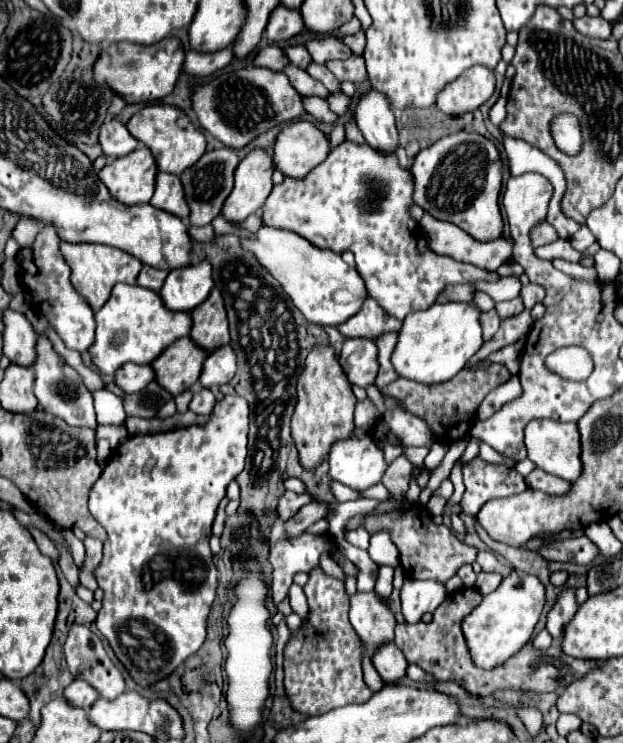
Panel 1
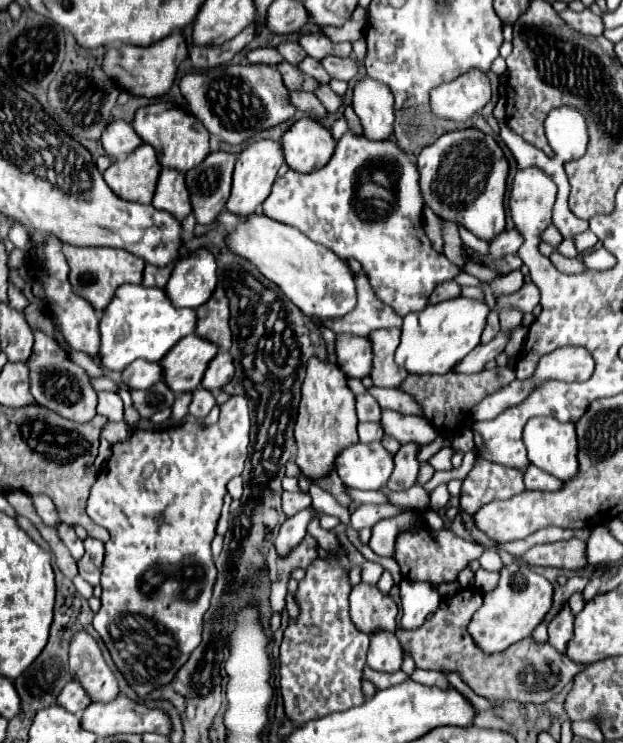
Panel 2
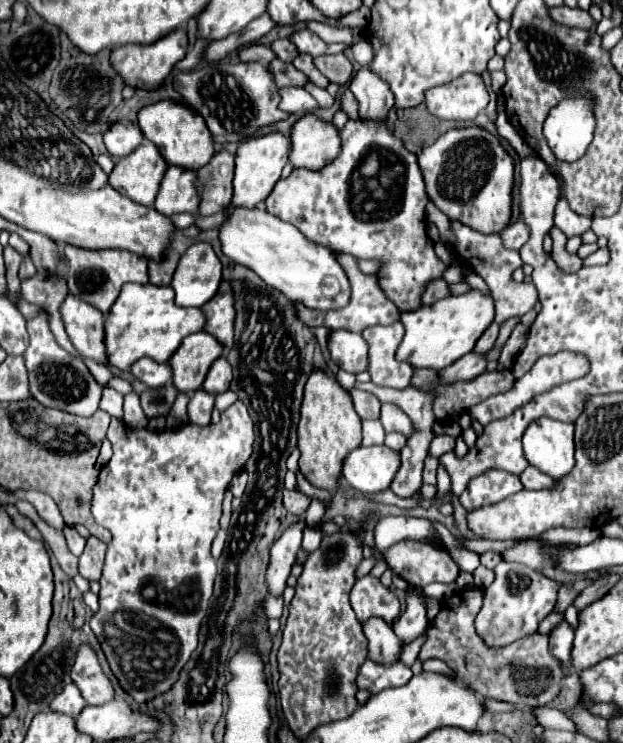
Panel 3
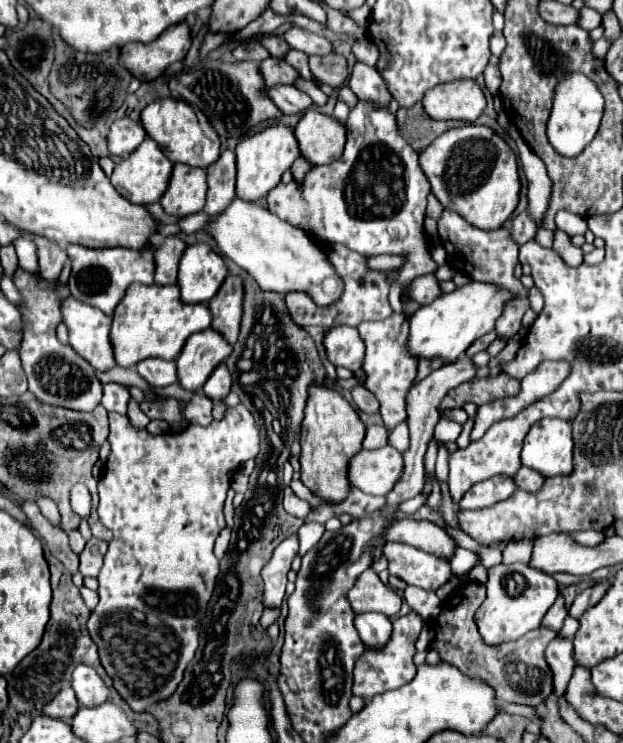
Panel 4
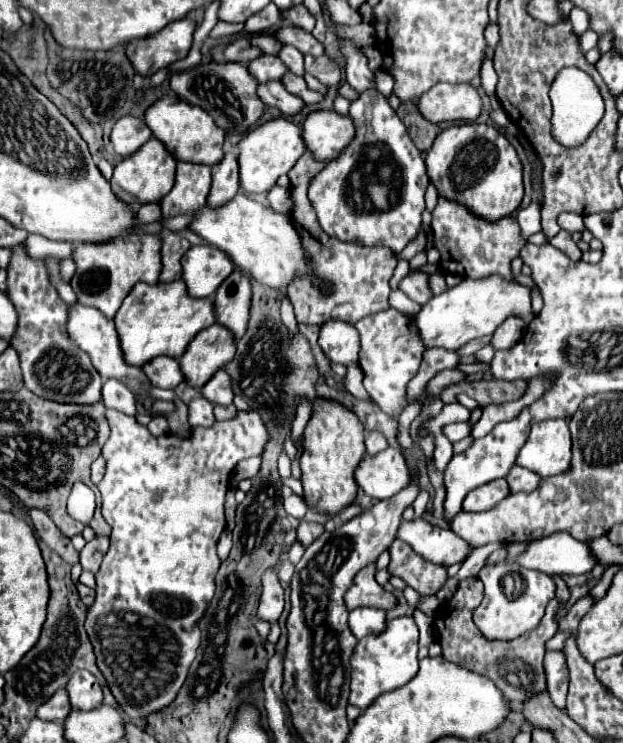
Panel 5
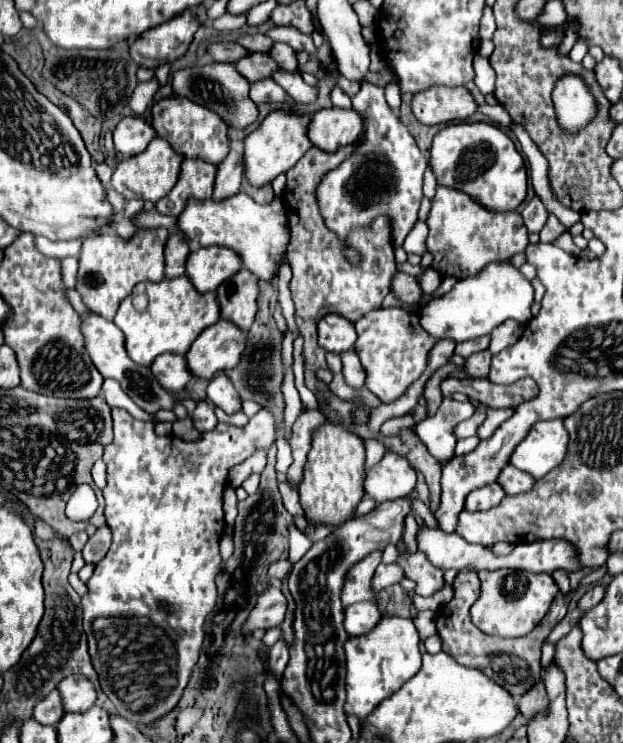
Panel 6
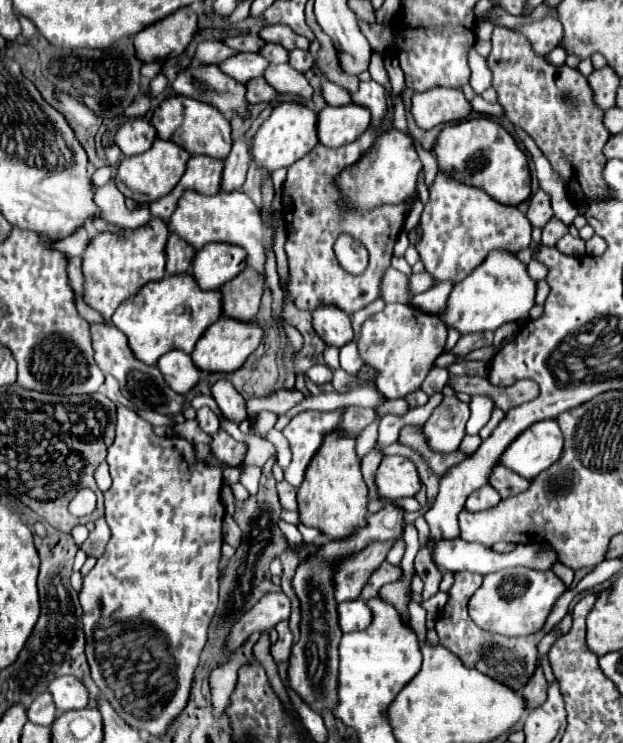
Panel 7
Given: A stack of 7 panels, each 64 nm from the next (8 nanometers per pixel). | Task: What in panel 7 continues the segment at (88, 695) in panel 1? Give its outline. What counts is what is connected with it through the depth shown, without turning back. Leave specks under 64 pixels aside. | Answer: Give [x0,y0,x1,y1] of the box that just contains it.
[26,692,56,726]

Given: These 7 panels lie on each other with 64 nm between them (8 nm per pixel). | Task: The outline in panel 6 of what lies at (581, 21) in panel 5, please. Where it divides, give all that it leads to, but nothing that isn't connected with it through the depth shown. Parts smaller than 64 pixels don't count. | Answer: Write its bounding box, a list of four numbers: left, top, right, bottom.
[558,20,578,56]

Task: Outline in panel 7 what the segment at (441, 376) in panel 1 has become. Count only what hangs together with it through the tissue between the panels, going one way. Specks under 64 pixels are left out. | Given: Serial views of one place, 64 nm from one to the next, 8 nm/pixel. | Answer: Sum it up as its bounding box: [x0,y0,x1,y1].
[440,250,536,334]

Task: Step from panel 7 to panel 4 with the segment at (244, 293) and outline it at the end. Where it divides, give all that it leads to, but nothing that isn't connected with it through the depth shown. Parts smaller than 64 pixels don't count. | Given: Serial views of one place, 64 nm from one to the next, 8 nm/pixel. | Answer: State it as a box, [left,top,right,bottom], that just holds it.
[208,276,244,344]

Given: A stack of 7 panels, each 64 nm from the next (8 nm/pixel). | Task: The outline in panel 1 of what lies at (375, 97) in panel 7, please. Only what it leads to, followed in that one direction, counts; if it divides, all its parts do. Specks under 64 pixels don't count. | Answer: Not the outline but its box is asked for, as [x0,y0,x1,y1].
[262,140,496,320]

